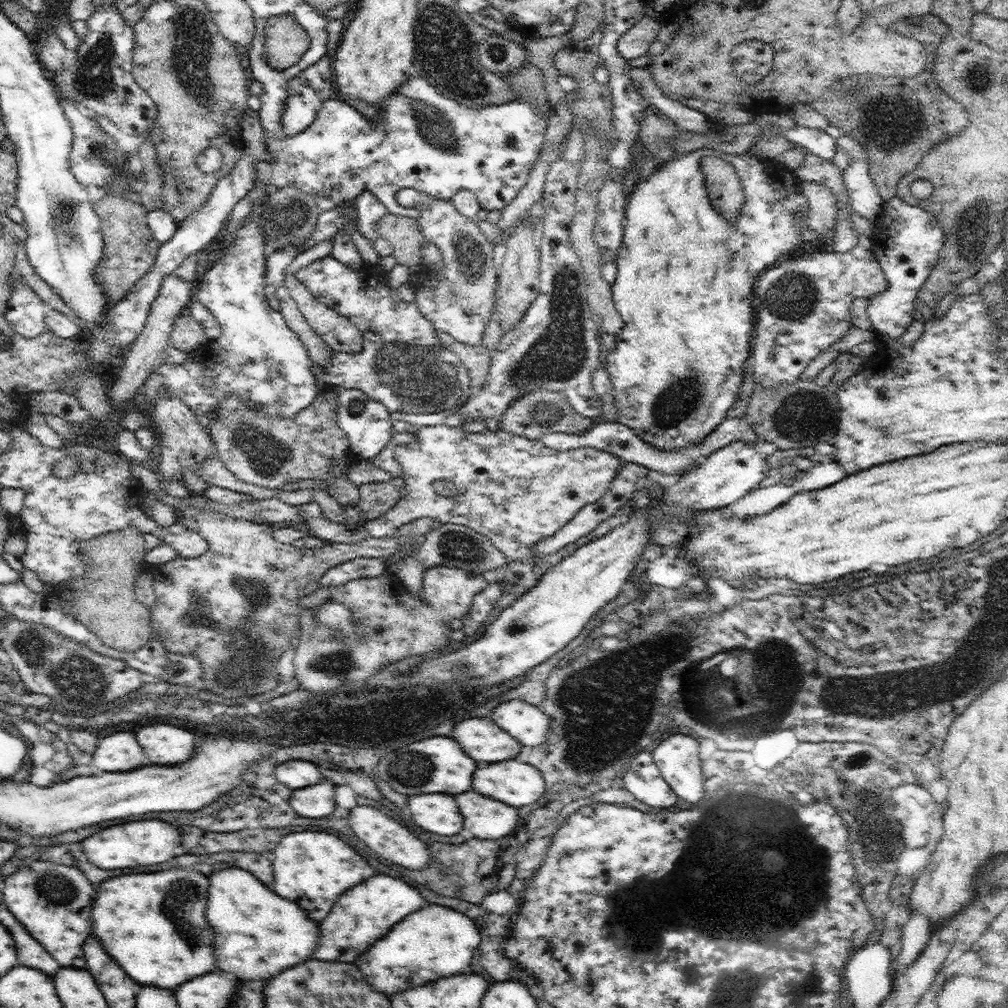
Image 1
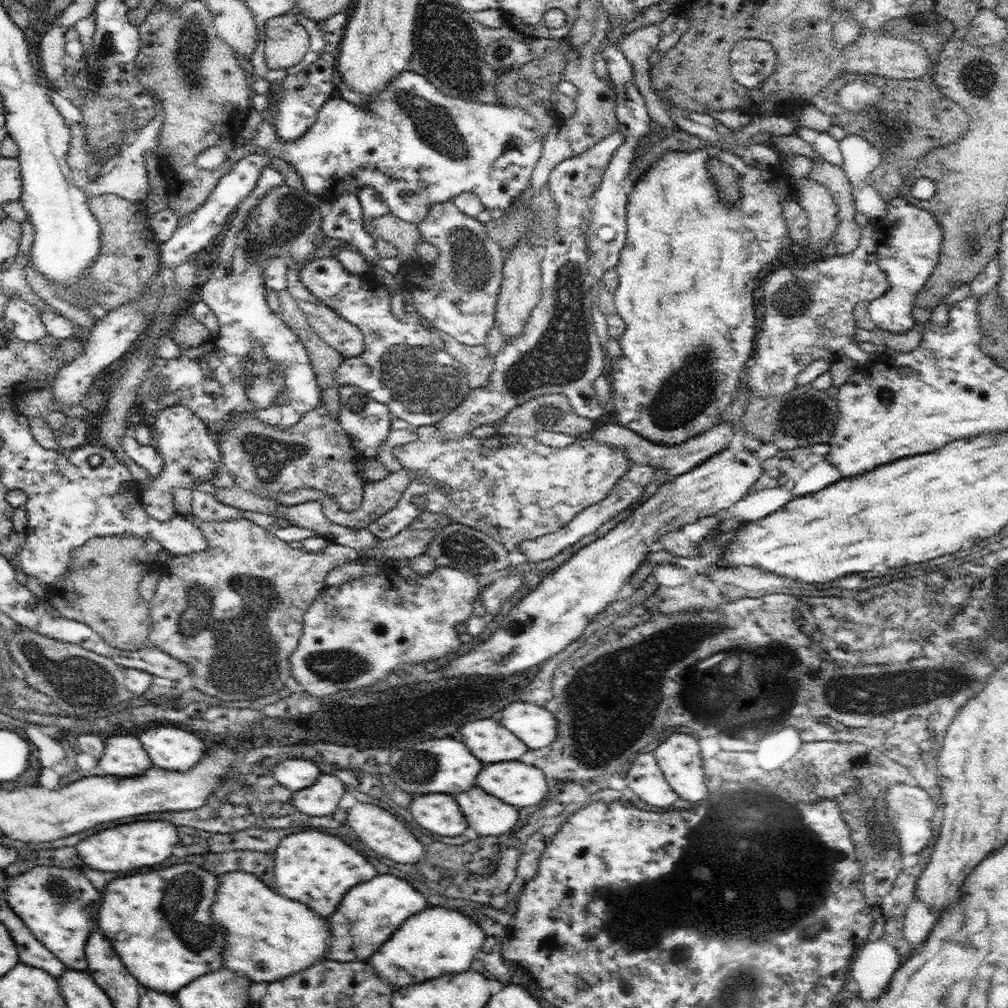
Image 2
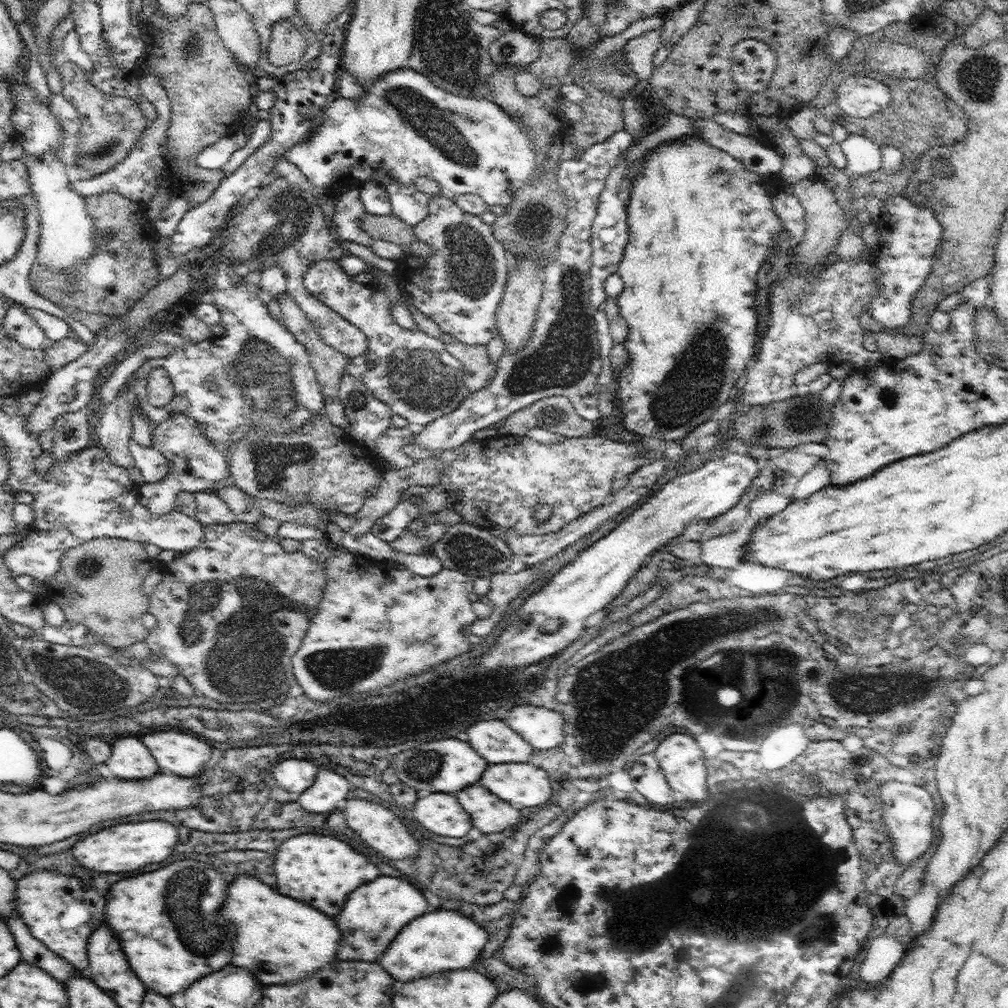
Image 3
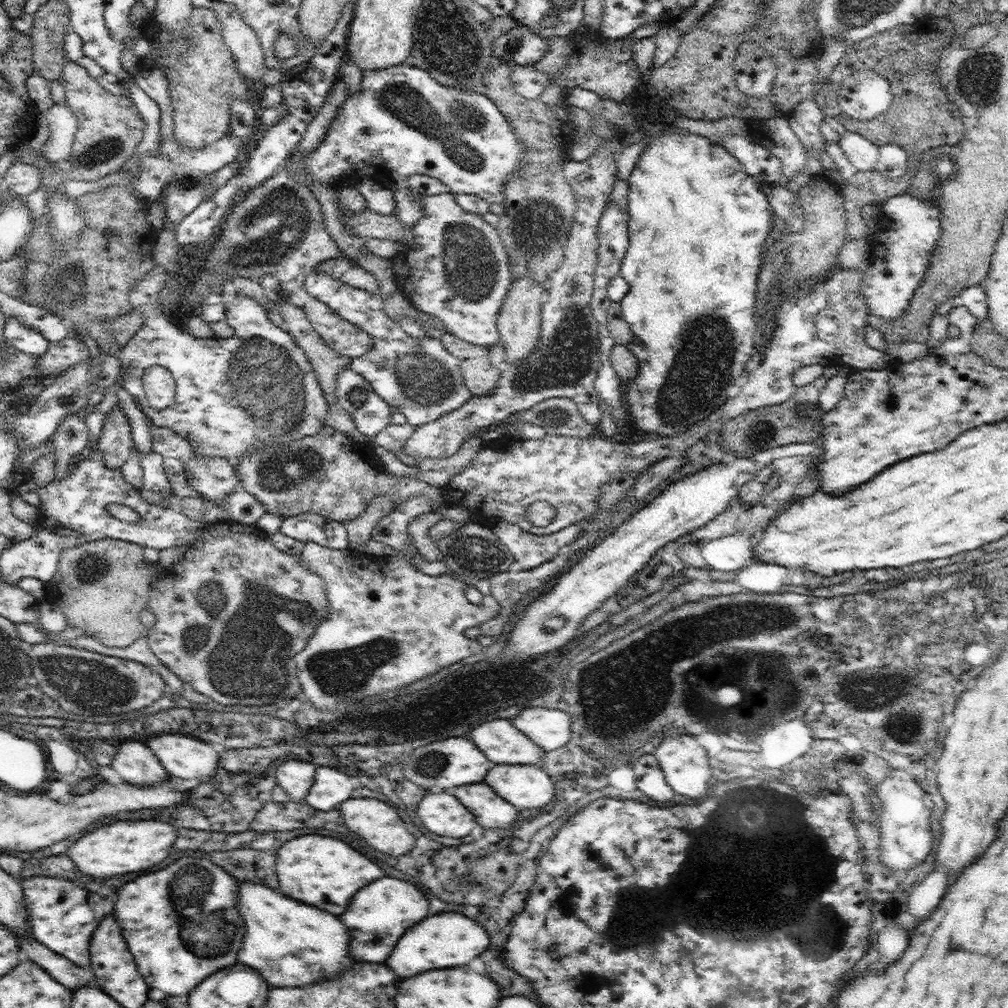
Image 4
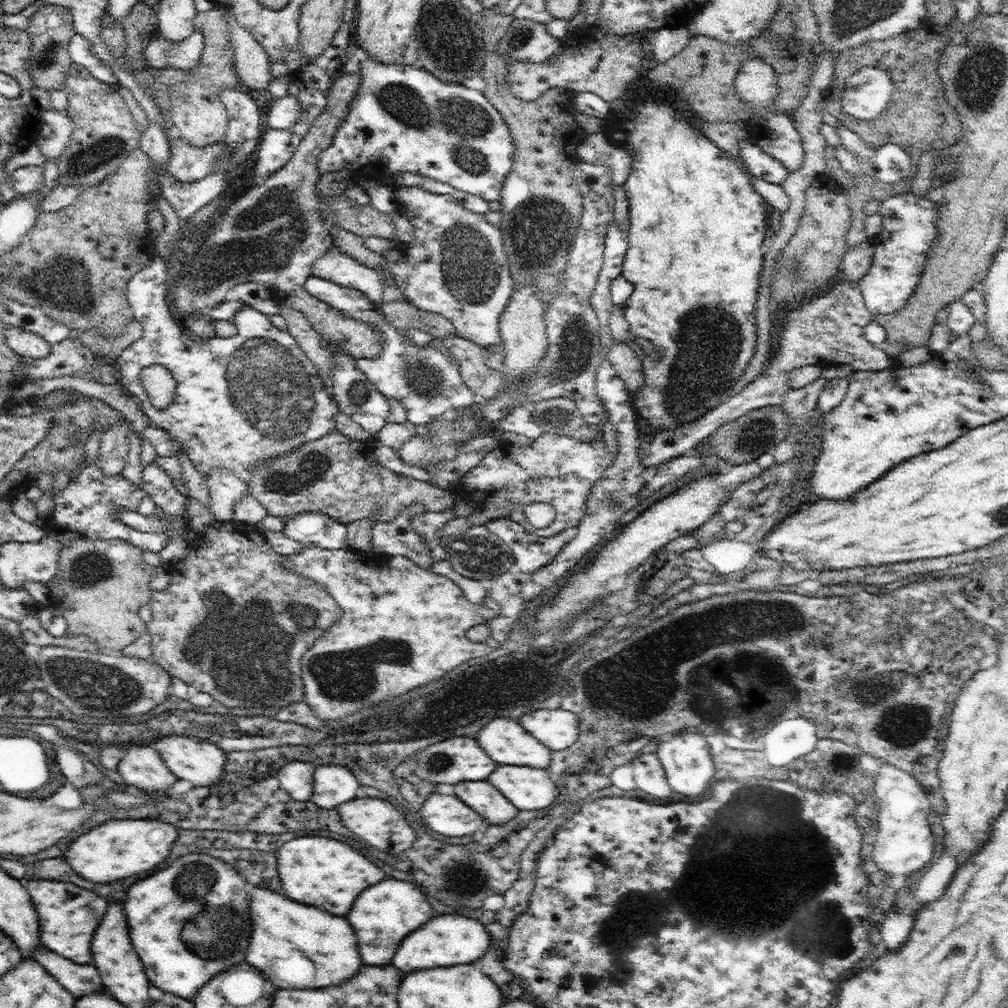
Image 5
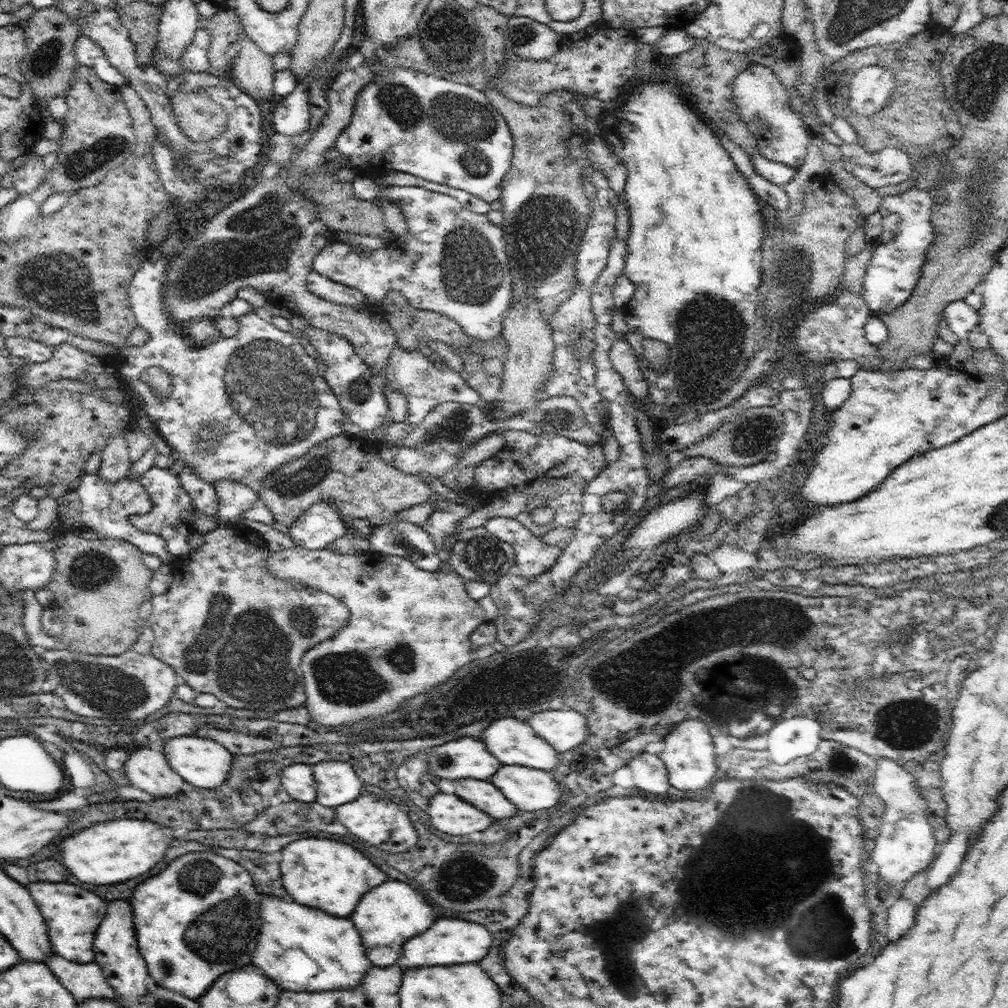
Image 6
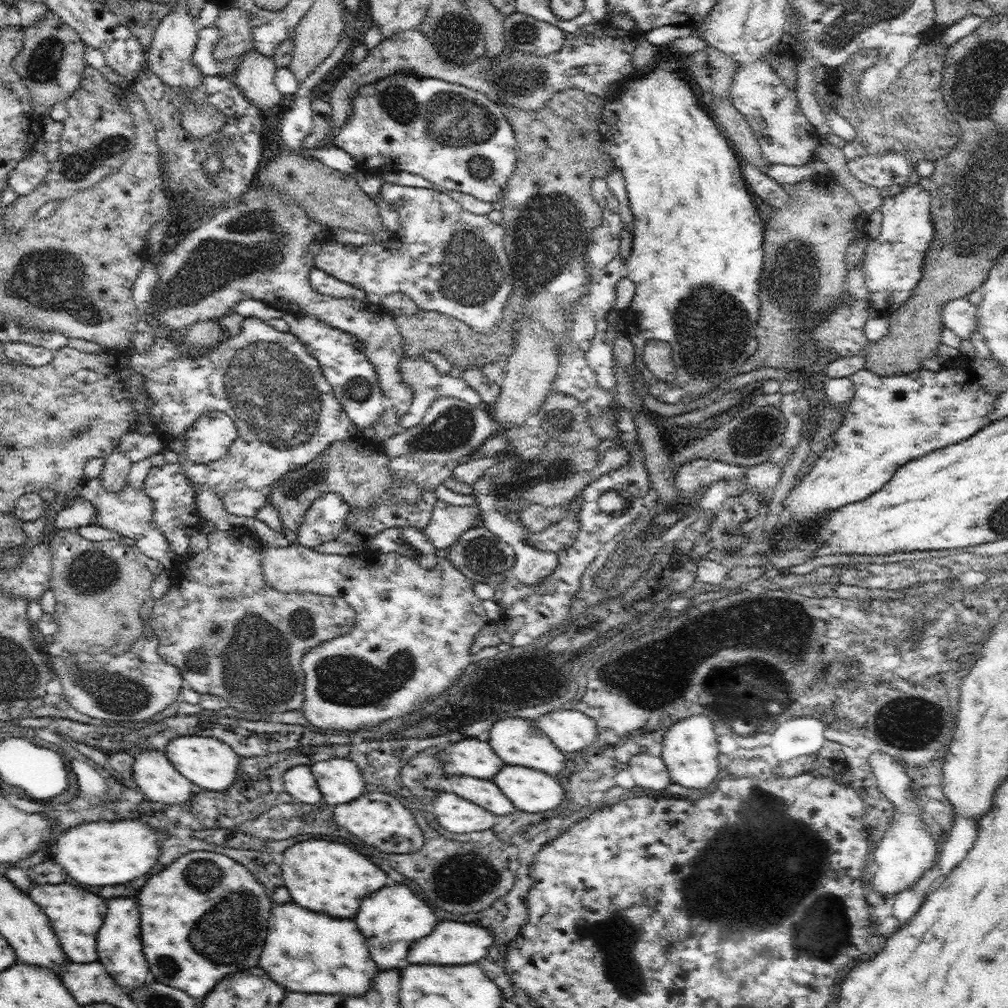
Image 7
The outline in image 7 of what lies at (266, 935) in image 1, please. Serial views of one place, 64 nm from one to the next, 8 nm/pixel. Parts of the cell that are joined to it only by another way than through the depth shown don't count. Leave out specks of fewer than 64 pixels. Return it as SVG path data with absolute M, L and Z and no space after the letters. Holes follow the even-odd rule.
M294 902L280 904L280 906L274 904L274 908L270 910L270 916L274 924L270 926L258 965L270 975L274 982L283 986L287 991L342 996L361 996L372 987L379 968L368 954L366 940L362 944L362 934L356 928L354 920L340 920L340 918L326 916L322 912L312 912Z

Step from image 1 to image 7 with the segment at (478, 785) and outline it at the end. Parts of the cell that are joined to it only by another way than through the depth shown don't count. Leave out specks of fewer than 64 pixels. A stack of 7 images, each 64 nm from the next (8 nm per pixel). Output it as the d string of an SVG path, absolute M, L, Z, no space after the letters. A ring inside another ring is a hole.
M504 766L494 784L524 812L544 812L562 803L564 789L555 777L534 768Z

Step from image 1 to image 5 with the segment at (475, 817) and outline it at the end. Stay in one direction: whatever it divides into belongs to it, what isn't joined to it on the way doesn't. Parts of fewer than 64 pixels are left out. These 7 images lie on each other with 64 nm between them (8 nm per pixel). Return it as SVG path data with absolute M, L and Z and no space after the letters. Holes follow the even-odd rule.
M462 782L456 784L456 796L466 806L474 808L488 825L504 824L512 820L518 814L518 808L514 808L492 784L488 782Z

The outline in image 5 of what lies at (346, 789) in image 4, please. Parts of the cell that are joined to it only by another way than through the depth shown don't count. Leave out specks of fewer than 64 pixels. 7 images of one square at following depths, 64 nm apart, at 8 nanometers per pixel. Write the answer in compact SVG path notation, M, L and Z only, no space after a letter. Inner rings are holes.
M315 766L313 774L314 793L310 801L326 810L334 810L339 804L356 797L359 782L354 774L342 766Z

